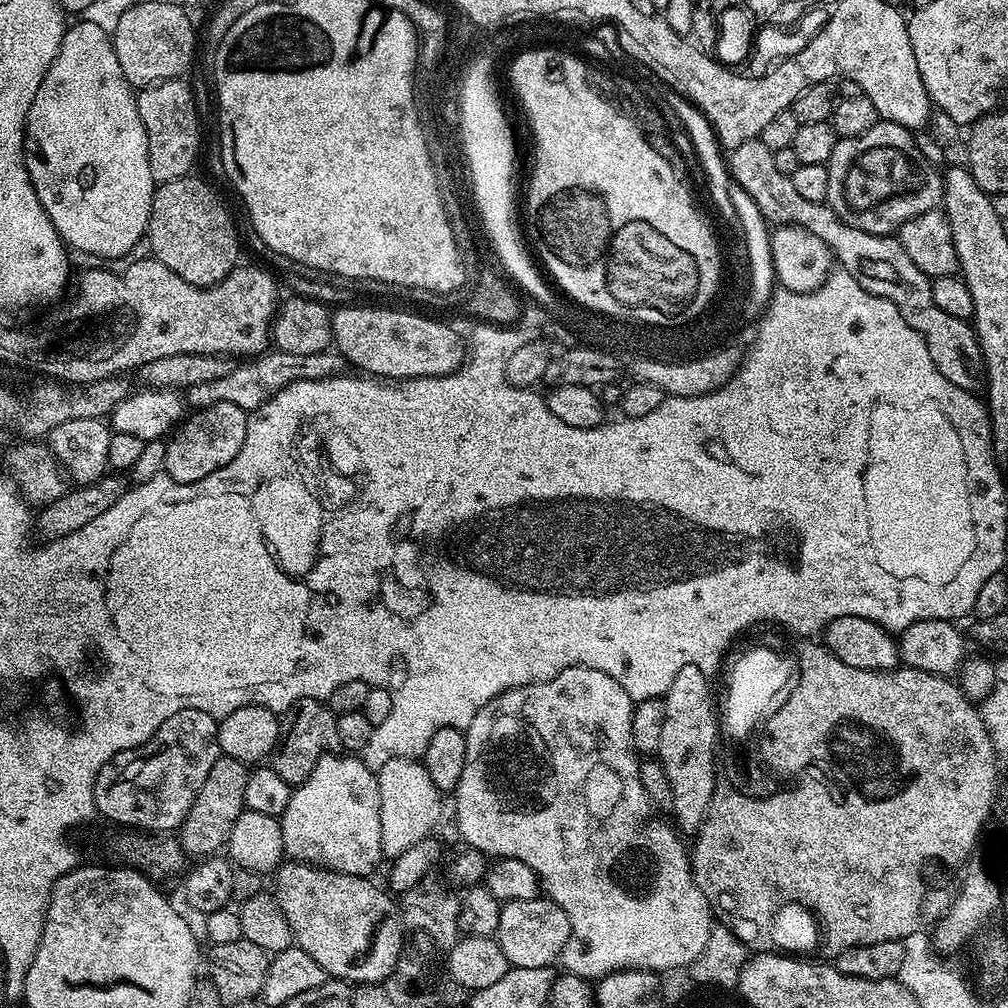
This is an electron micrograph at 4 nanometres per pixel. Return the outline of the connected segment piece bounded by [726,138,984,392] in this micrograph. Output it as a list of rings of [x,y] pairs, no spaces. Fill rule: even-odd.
[[[758,138],[731,149],[726,161],[728,172],[738,186],[754,198],[754,206],[758,206],[765,220],[776,226],[802,226],[804,230],[810,230],[810,234],[818,234],[818,238],[822,238],[822,242],[826,242],[832,251],[835,261],[856,279],[862,290],[878,298],[886,298],[886,302],[894,302],[894,306],[898,306],[898,314],[902,314],[910,327],[922,334],[922,342],[926,342],[926,350],[930,350],[930,358],[934,358],[934,366],[938,366],[942,378],[967,392],[976,392],[979,384],[981,387],[984,359],[971,323],[945,314],[934,303],[930,277],[914,266],[910,254],[906,254],[895,235],[879,236],[866,234],[866,230],[854,230],[846,226],[846,222],[842,222],[826,202],[819,204],[800,197],[792,178],[774,166],[774,152],[770,146]]]

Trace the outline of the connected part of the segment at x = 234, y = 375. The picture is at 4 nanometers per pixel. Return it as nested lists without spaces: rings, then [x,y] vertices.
[[[268,350],[263,354],[232,367],[230,374],[202,382],[187,389],[186,400],[193,409],[213,407],[215,403],[230,402],[245,410],[262,406],[274,394],[299,380],[317,380],[327,376],[338,376],[345,371],[346,361],[339,352],[329,350],[318,354],[286,354],[279,350]]]

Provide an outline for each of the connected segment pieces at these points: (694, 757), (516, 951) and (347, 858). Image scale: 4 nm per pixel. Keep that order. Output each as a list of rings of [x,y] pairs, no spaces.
[[[687,664],[674,674],[674,682],[663,697],[666,706],[666,723],[662,726],[662,742],[658,759],[666,770],[668,785],[672,791],[670,811],[675,827],[681,833],[695,834],[700,831],[708,813],[712,795],[718,783],[718,712],[712,709],[712,692],[708,689],[709,673],[698,670],[696,664]]]
[[[547,898],[515,900],[504,904],[502,918],[498,918],[498,930],[494,937],[502,946],[502,954],[506,954],[508,963],[513,968],[547,968],[555,965],[569,938],[570,918],[566,918],[566,910],[562,910],[562,906]]]
[[[329,754],[321,758],[310,770],[310,774],[302,783],[295,785],[290,798],[290,806],[286,806],[283,816],[279,817],[282,826],[282,842],[284,843],[284,855],[296,862],[307,862],[316,865],[318,868],[328,868],[331,872],[345,872],[355,876],[373,875],[372,871],[379,866],[382,861],[382,814],[380,813],[380,782],[377,773],[373,769],[364,765],[363,759],[352,754]]]

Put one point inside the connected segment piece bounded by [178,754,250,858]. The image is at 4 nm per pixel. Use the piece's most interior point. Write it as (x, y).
(205, 831)

